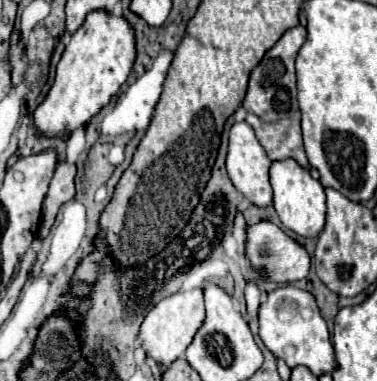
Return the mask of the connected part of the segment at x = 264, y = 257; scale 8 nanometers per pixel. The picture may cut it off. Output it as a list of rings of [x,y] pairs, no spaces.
[[[258,222],[248,228],[246,254],[250,264],[262,270],[268,276],[268,280],[274,280],[274,282],[296,282],[306,278],[310,270],[310,256],[306,254],[306,250],[270,222]]]

